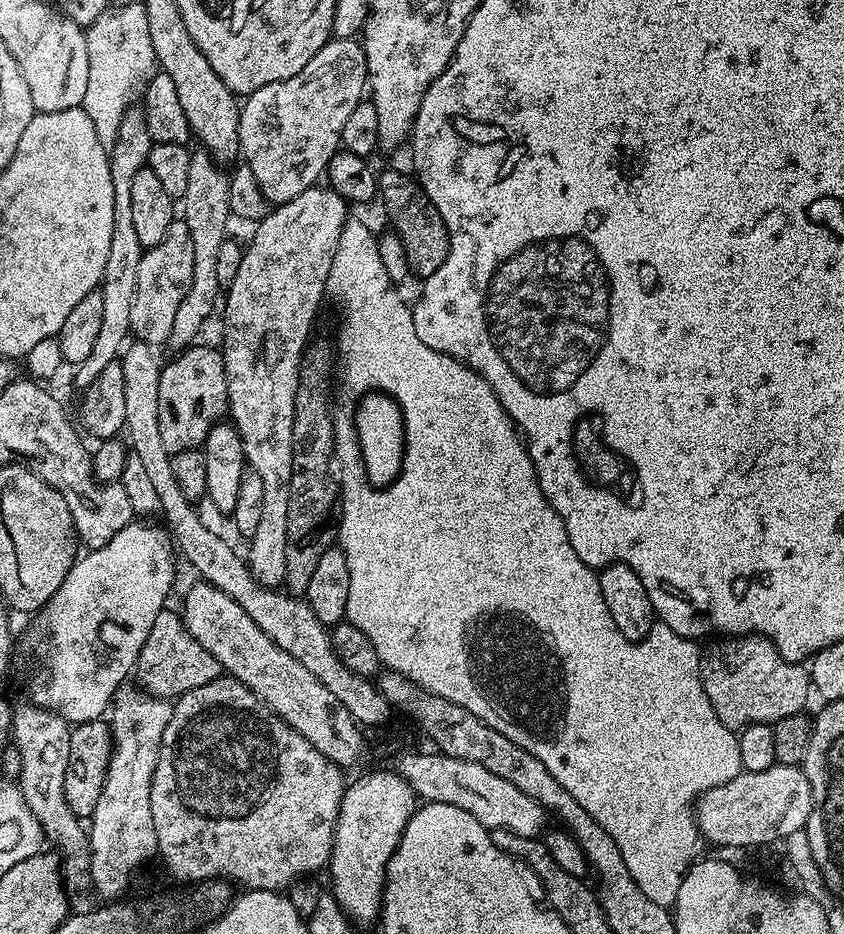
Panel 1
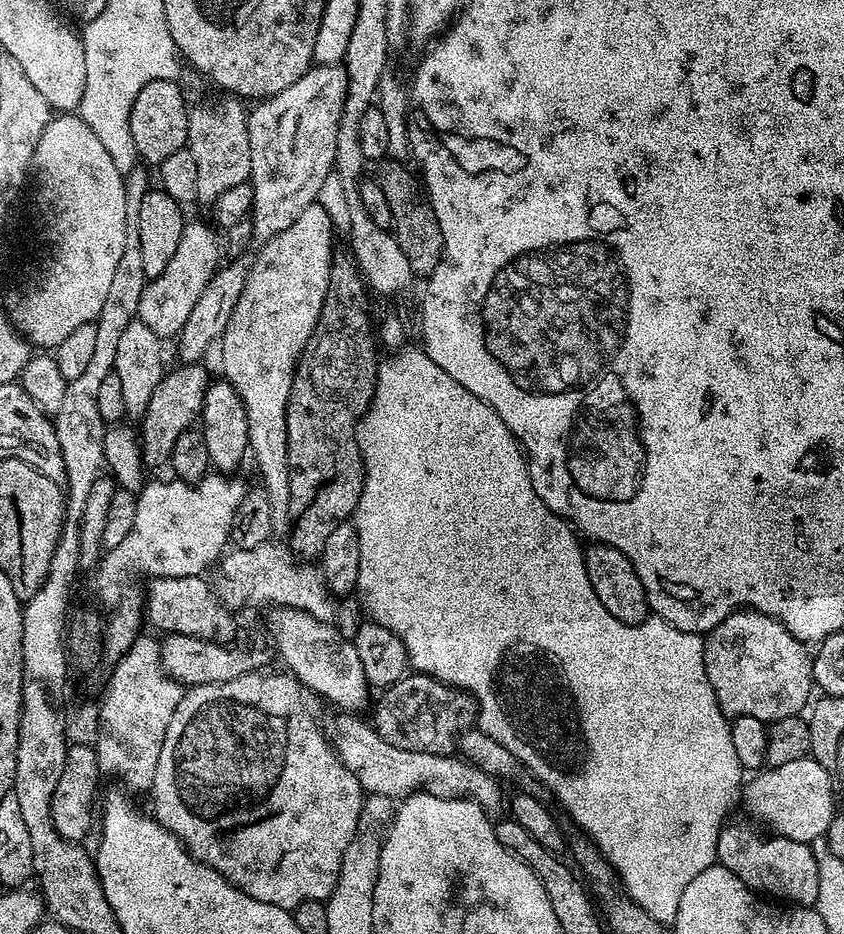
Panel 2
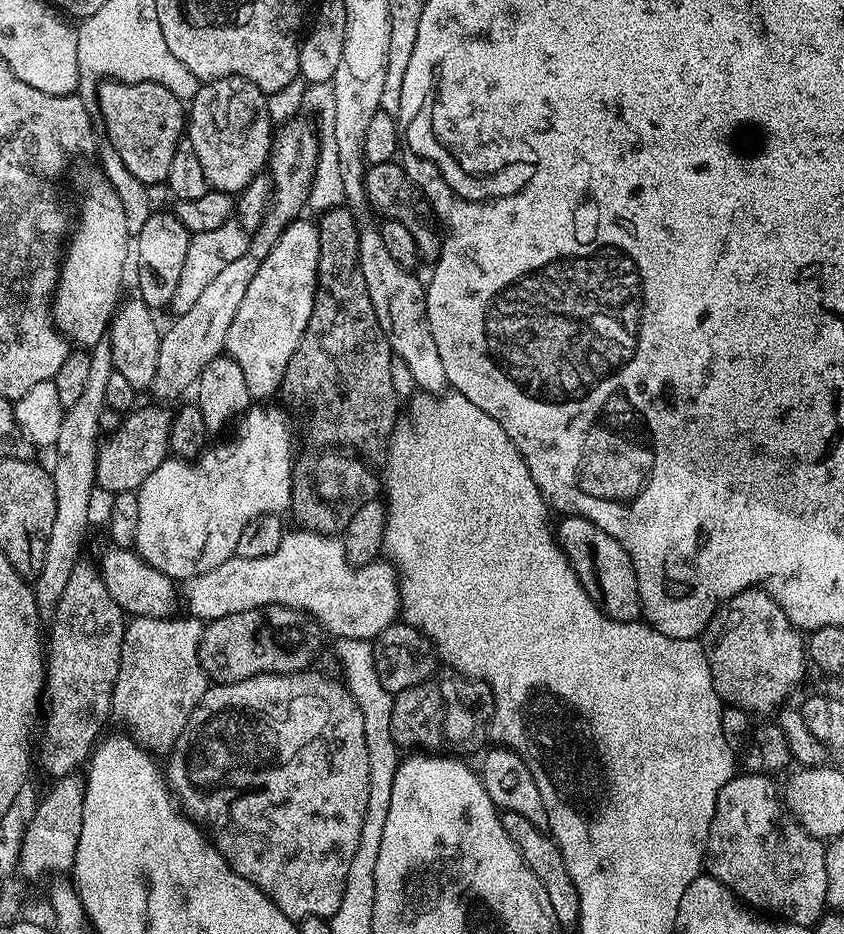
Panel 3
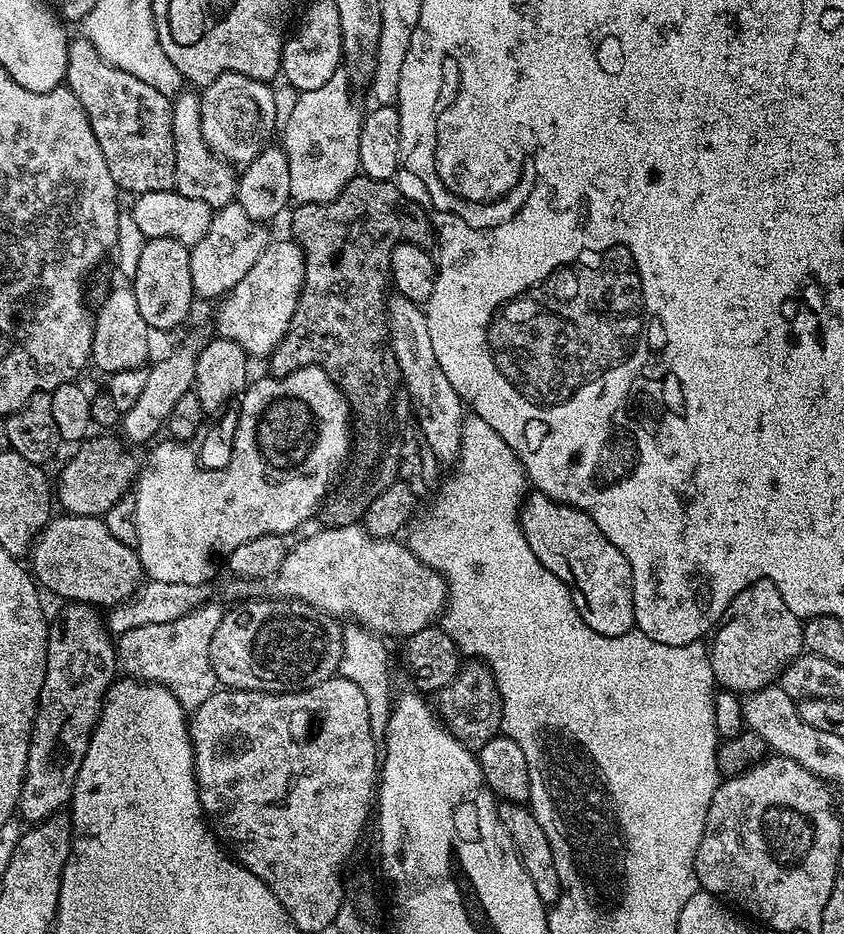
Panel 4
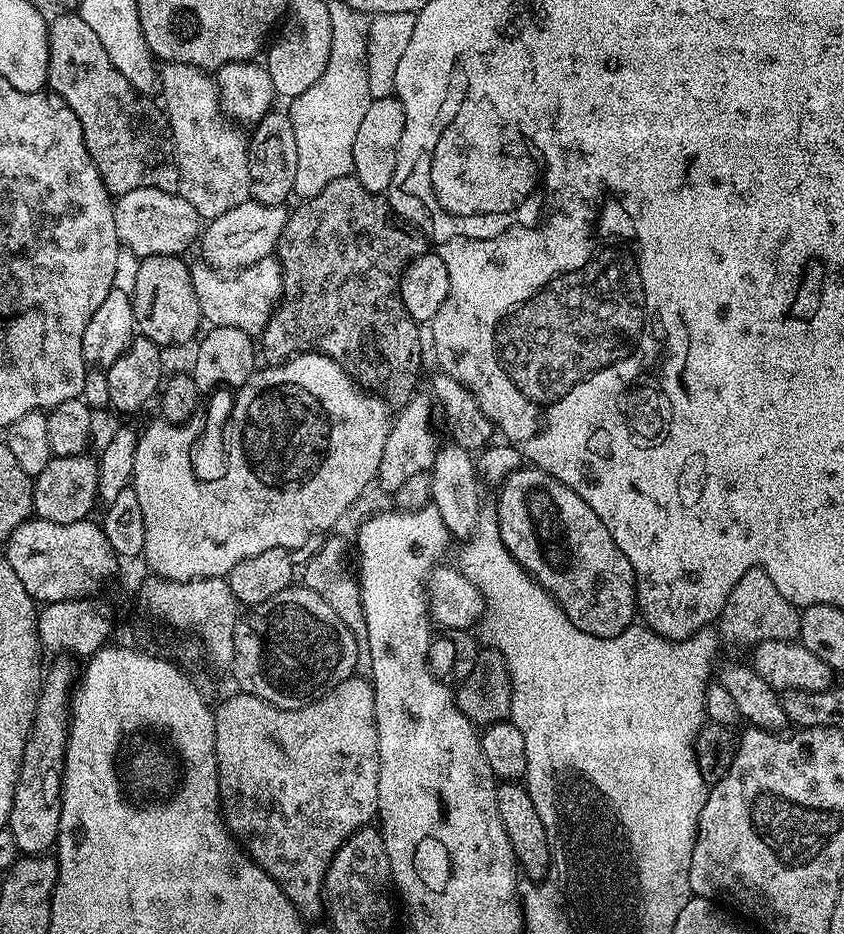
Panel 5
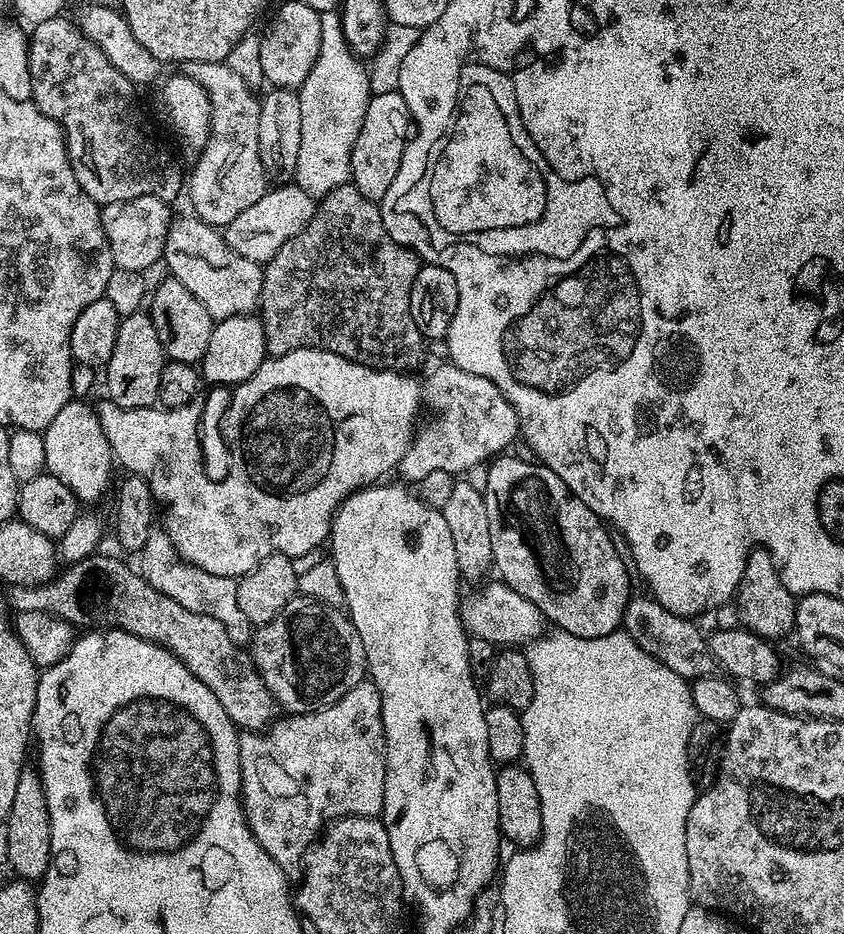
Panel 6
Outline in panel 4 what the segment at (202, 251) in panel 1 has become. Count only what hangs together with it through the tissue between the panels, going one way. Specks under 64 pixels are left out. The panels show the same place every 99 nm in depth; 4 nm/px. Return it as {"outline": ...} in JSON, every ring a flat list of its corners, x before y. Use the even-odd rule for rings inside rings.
{"outline":[[227,72,214,82,210,82,199,93,200,117,202,118,202,136,206,138,206,146,215,156,225,160,233,166,243,166,254,162,258,154,269,143,272,131,277,131,278,116,276,120,276,96,271,92,269,85,263,80,255,80,246,74]]}

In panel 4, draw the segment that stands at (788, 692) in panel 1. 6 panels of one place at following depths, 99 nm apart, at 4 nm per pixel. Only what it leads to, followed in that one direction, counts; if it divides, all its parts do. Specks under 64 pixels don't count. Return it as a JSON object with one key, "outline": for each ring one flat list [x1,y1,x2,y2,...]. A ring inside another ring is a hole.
{"outline":[[755,580,750,586,746,586,746,590,742,590,734,597,730,606,724,611,723,620,711,633,708,644,708,657,717,685,721,689,737,694,762,690,777,683,784,667,803,651,805,651,804,625,801,617,792,613,786,602,782,602,782,594,778,594,778,586,774,586,774,582,769,580]]}

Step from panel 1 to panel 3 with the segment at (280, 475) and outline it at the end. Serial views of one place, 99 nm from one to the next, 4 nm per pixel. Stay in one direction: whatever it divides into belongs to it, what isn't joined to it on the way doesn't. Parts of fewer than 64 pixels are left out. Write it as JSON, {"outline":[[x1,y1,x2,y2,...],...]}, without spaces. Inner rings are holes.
{"outline":[[297,218,285,228,278,242,266,254,262,266,258,266,258,274,250,281,246,294,242,298,242,306,238,306,238,314,234,314,234,322,230,322,230,330,226,330,224,352,238,362,246,377,246,386,250,394,260,402,267,396,280,392,280,379,286,372,286,366,298,350,298,342,302,342,302,334,310,320,314,308,314,294,316,293,316,275,318,274,318,242,319,227,305,218]]}

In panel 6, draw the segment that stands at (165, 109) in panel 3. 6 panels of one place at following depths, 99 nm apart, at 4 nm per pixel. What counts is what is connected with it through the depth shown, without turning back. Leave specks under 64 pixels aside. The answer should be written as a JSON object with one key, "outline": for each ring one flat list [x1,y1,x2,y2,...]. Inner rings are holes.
{"outline":[[61,14,38,22,31,29,28,43,31,101,51,120,64,129,64,140,68,144,68,157,74,166,78,184,92,201,98,205,121,204,134,198,153,196,172,202,186,188,186,176,180,173,180,164,164,149,156,137,146,113,136,101,136,88,129,77,115,68,94,42,84,36,75,19]]}

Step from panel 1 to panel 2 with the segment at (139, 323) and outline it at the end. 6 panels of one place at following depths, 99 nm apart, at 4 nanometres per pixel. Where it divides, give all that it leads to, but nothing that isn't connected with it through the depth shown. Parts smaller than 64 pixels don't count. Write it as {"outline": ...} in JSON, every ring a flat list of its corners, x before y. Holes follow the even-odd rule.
{"outline":[[185,223,182,239,178,241,178,250,174,250,170,262,166,265,166,270,162,270,162,274,151,277,144,285,142,298,138,302,138,318,157,336,161,338,179,337,181,330,186,326,186,318,190,318,190,310,194,310,194,302,198,302,198,298,202,298,202,290,210,282,210,278,216,273,217,268,221,267,222,244,221,241,220,244,216,241,216,235,218,232,215,227,207,228,204,224]]}

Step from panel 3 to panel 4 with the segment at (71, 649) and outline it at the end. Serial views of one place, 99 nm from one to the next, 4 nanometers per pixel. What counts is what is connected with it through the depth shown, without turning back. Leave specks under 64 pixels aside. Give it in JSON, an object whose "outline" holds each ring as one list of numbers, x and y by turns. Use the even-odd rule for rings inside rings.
{"outline":[[68,602,48,625,48,645,46,646,46,678,42,682,42,694,36,707,36,717,32,723,30,746,24,771,24,789,20,791,18,812,25,821,39,822,57,815,60,808,72,798,72,787,78,778,82,758,88,749,88,740,100,717,104,696,118,676,116,644,107,627,102,623,95,607,81,602]]}

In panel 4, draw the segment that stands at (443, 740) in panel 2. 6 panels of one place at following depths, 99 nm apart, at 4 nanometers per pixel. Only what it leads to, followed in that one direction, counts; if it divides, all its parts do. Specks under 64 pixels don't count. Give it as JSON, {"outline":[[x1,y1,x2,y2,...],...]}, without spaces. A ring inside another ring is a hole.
{"outline":[[483,662,465,663,460,673,445,688,435,693,434,707,448,729,470,749,478,750,486,746,490,738,501,735,504,703,494,674]]}

